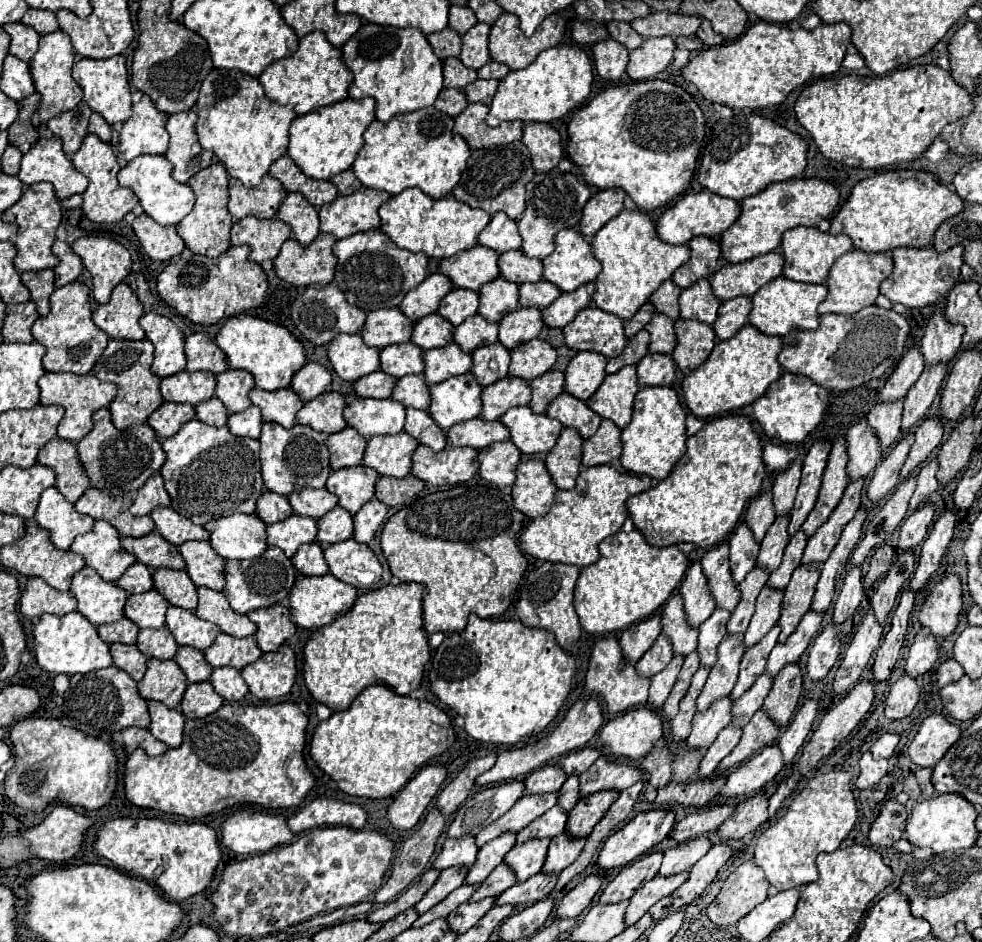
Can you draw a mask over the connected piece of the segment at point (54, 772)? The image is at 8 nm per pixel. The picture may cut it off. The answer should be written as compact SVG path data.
M27 717L17 721L9 737L13 743L15 765L5 775L3 787L5 787L5 795L15 805L35 813L41 813L51 803L83 807L83 809L101 809L113 797L113 791L117 787L117 757L111 745L107 745L105 741L83 735L83 731L75 731L73 727L65 727L61 725L59 719L43 719L43 717Z

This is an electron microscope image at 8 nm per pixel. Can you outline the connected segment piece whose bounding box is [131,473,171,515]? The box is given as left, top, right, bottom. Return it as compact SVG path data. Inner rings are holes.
M155 473L137 491L137 499L131 505L131 513L133 515L149 515L151 509L163 507L163 505L171 505L171 499L163 487L163 479L159 479L159 475Z

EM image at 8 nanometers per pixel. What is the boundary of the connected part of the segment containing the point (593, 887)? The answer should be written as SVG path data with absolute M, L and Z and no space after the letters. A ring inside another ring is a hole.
M589 875L585 881L581 881L575 889L571 889L563 901L557 905L557 917L559 919L565 919L565 917L579 917L583 913L585 907L591 905L593 897L597 895L601 887L601 881L599 877L595 875Z

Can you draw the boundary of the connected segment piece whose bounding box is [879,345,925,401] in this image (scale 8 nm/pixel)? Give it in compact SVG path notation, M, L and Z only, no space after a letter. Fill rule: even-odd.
M913 345L909 351L905 351L905 355L901 357L897 369L887 379L885 387L879 393L879 401L903 399L907 395L911 383L915 383L915 379L923 371L923 367L925 367L923 353L919 351L919 345Z

